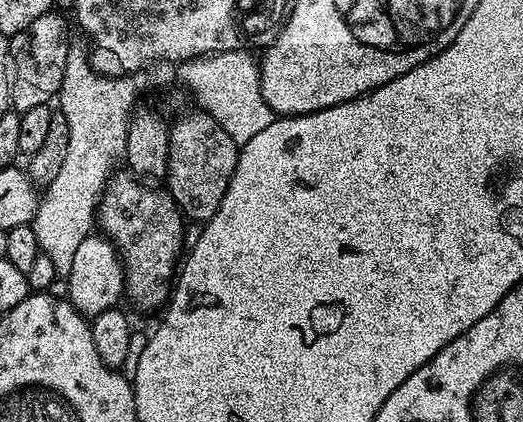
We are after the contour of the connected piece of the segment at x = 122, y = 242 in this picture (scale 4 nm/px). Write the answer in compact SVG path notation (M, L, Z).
M111 175L98 202L96 224L122 258L122 271L126 273L125 299L130 299L138 308L161 309L170 299L172 281L184 252L184 217L169 191L125 175Z

